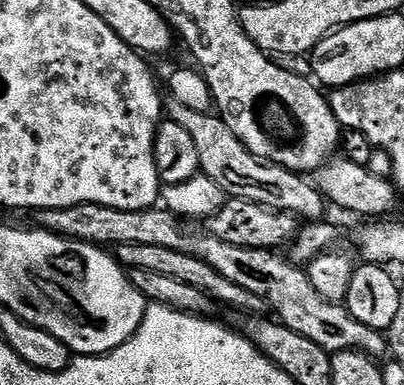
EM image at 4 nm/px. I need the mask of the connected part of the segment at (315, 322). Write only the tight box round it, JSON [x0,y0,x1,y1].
[36,203,388,359]

